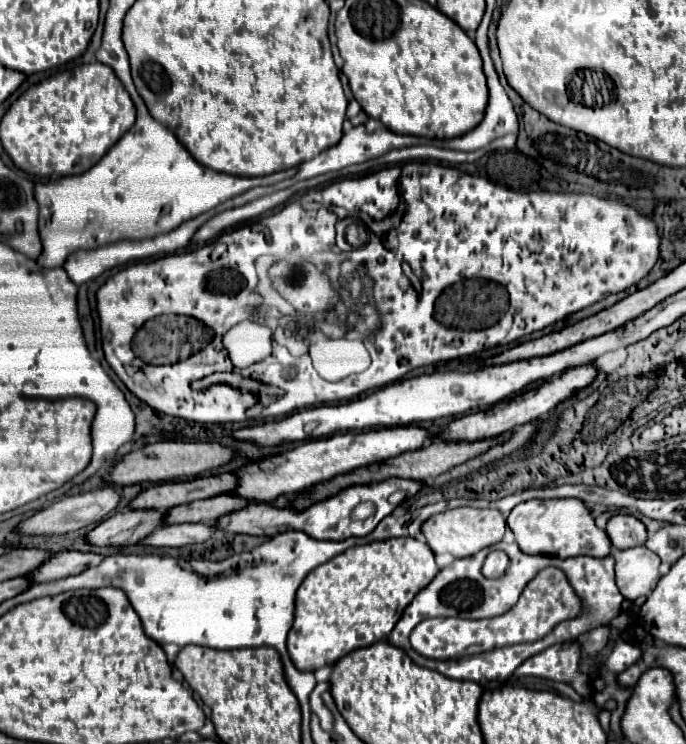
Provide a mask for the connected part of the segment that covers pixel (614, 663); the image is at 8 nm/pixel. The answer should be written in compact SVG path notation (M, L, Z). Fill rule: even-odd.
M617 641L611 655L605 660L605 666L611 673L617 675L637 663L639 657L641 657L640 646L625 643L625 641Z

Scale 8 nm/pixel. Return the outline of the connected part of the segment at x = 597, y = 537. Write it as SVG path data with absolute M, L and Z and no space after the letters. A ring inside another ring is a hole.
M531 499L509 513L507 525L519 549L527 555L553 555L565 559L575 555L607 557L611 551L607 533L595 525L591 511L579 499Z

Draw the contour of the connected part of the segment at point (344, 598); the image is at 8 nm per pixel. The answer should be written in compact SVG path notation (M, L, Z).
M411 537L403 539L385 539L359 547L351 547L345 553L333 557L321 567L313 569L309 577L297 589L295 599L295 621L287 637L287 649L291 661L301 671L317 671L323 665L333 665L351 649L367 647L389 635L395 623L401 617L401 611L411 603L419 589L427 587L437 575L435 555L427 543L421 543Z

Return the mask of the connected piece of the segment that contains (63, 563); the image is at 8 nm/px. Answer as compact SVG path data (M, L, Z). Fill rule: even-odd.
M65 551L49 557L43 561L33 573L29 573L29 583L45 583L45 581L55 581L61 577L77 575L87 567L95 567L103 561L101 555L95 553L79 553L79 551Z

